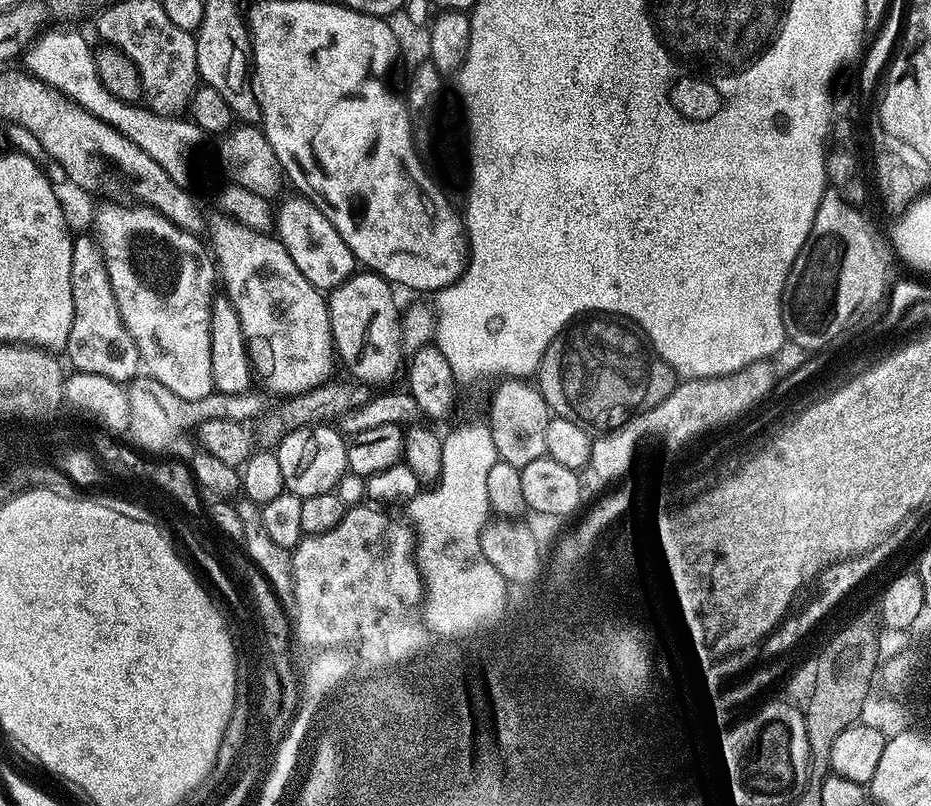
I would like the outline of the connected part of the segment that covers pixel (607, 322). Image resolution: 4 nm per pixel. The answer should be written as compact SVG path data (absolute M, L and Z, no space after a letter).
M596 314L569 324L557 334L542 354L534 383L552 416L583 424L589 430L611 430L662 403L676 387L678 377L653 352L639 328L624 318Z

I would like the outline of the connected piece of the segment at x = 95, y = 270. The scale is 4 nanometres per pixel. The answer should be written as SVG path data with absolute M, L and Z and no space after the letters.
M80 235L73 239L70 290L74 294L74 326L70 326L67 363L72 363L75 371L102 374L116 384L127 385L141 371L142 361L138 346L122 320L99 239Z

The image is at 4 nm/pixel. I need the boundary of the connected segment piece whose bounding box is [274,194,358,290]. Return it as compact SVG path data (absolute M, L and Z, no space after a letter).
M292 194L274 212L274 232L281 246L290 254L294 266L302 270L302 278L315 288L331 290L351 277L358 268L356 255L342 242L342 234L309 200L299 194Z

